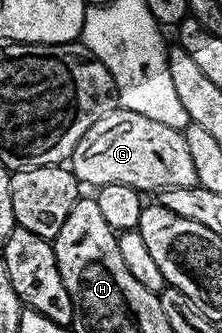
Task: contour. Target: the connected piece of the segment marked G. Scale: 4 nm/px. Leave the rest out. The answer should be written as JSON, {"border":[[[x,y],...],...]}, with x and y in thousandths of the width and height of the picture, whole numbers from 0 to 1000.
{"border":[[[527,324],[459,360],[437,360],[405,396],[351,420],[315,477],[324,526],[383,562],[446,565],[477,553],[568,553],[635,577],[856,565],[892,550],[892,517],[874,517],[874,480],[838,435],[824,390],[761,384],[640,348],[640,336],[586,336]]]}

